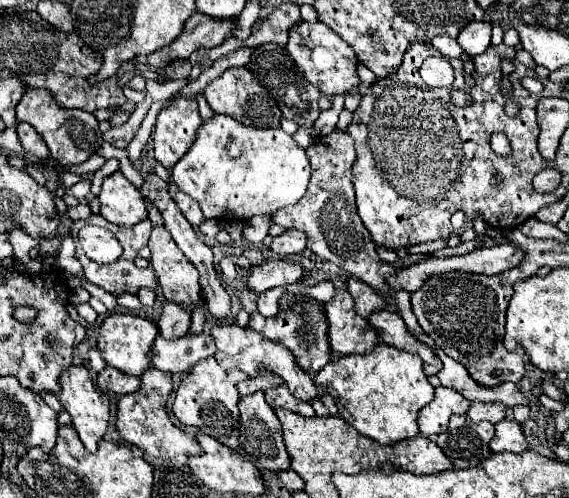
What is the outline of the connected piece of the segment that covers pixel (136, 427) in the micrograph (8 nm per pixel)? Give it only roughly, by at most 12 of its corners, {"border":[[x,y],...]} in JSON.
{"border":[[149,368],[117,402],[119,434],[149,456],[201,452],[167,414],[171,374]]}

